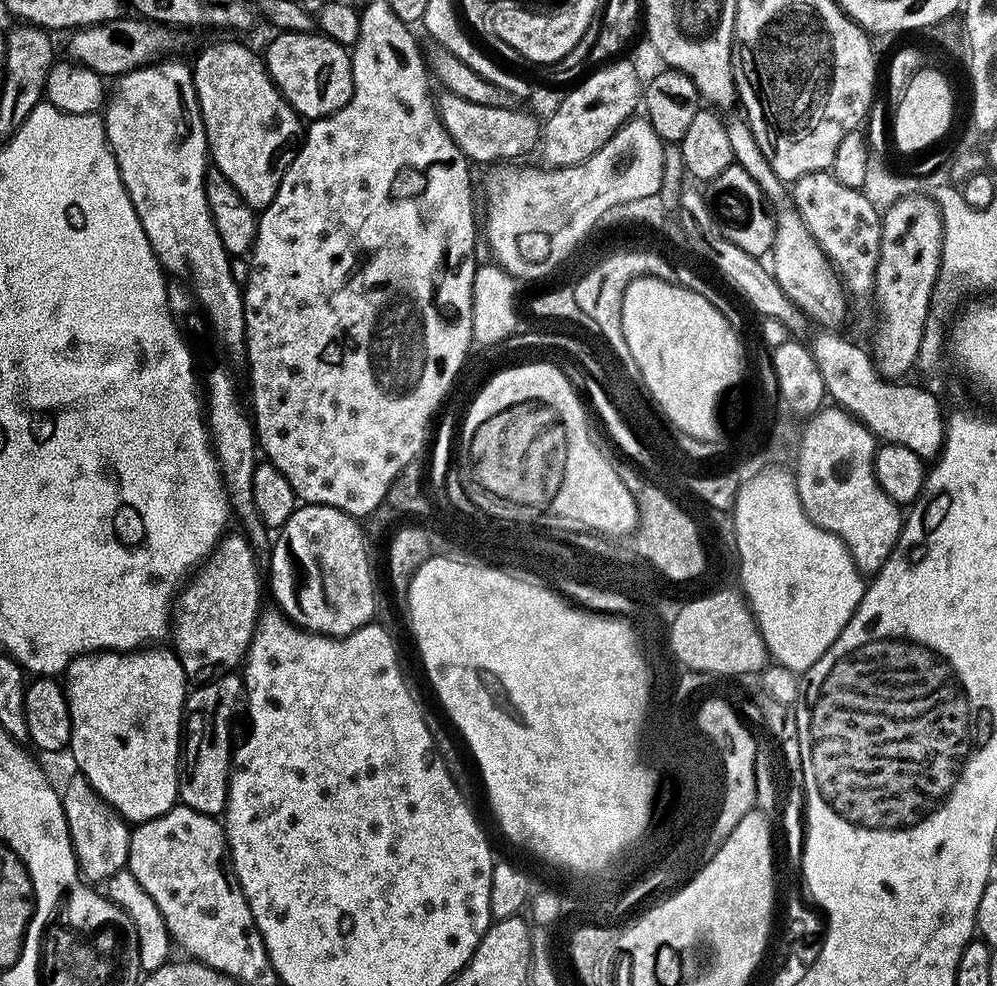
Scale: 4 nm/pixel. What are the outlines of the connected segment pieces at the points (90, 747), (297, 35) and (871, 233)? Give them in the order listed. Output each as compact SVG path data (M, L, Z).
M145 646L135 652L90 652L87 656L76 656L62 674L62 687L68 698L68 709L72 719L72 760L77 764L79 775L86 777L90 786L128 822L153 820L176 807L180 794L182 771L182 725L184 723L184 702L188 699L190 681L182 670L182 662L171 647Z
M281 31L274 36L276 37L269 42L268 49L262 52L264 66L268 70L268 77L276 83L276 89L284 95L284 101L295 110L297 116L308 122L321 120L346 106L352 96L352 57L347 47L315 31Z
M828 170L799 176L794 188L797 196L794 209L827 255L844 288L851 295L869 293L880 256L881 213L873 209L862 191L846 191Z

